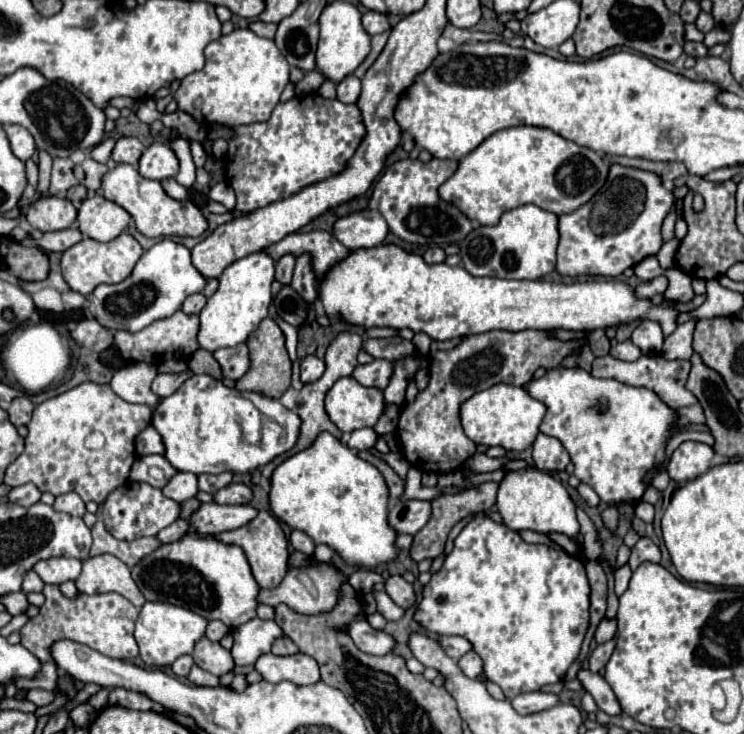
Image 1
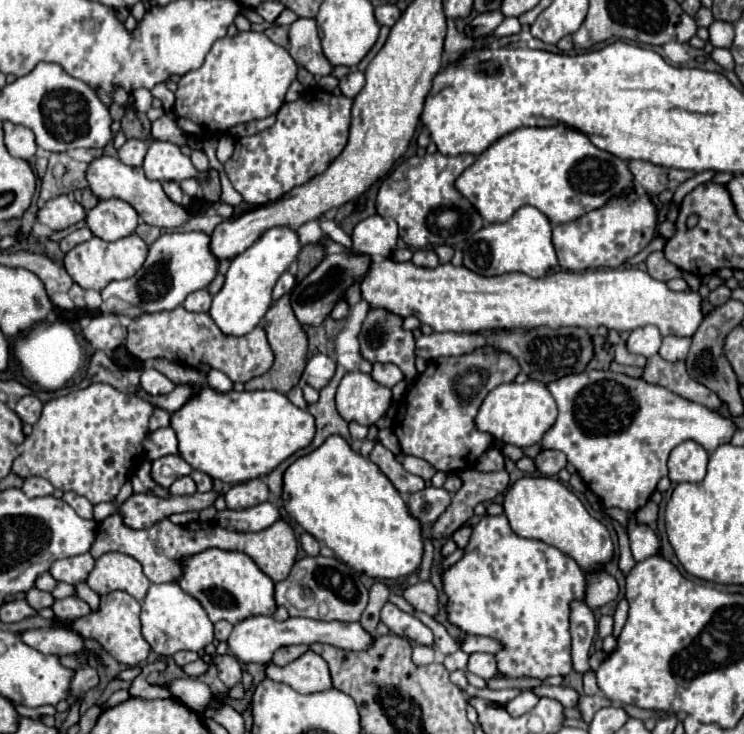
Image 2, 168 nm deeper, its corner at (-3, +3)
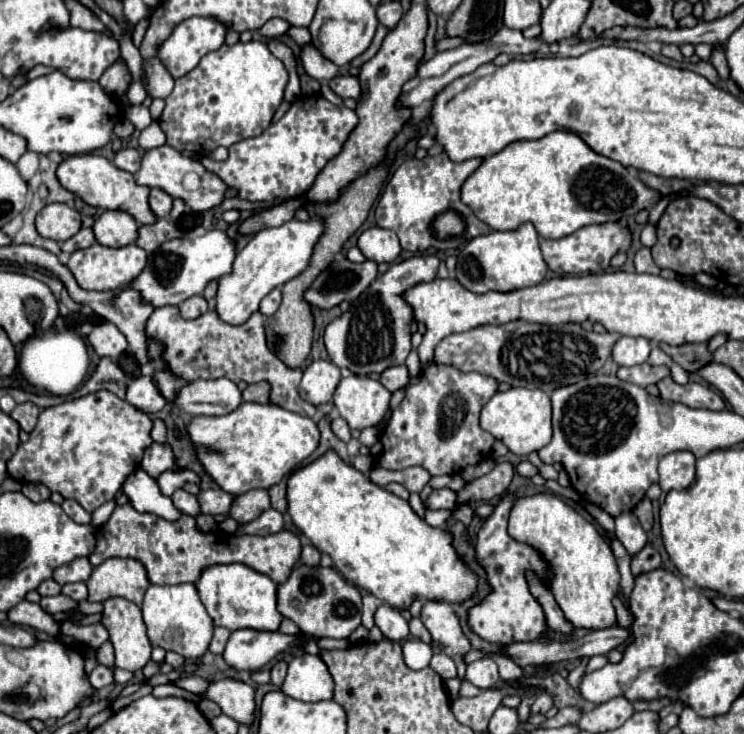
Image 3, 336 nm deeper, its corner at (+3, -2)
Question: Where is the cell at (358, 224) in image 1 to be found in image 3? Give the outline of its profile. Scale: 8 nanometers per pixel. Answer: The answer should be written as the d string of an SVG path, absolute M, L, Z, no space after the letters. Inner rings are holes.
M370 227L358 237L358 249L370 261L392 263L400 253L400 243L394 231L382 227Z

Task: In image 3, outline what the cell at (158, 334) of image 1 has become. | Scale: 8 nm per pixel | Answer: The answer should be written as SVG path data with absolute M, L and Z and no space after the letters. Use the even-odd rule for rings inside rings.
M158 307L146 321L146 337L164 347L162 357L170 371L180 379L194 381L226 377L232 383L268 381L274 389L274 405L280 405L304 417L316 417L316 407L304 401L298 393L302 371L288 369L266 347L262 313L254 313L244 325L224 325L224 321L220 321L214 311L208 311L202 317L188 321L180 317L178 307Z

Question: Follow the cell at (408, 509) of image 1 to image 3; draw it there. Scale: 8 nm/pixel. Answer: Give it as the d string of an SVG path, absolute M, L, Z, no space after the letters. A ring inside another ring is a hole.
M434 489L430 497L424 501L428 509L454 509L456 507L456 493L450 489Z

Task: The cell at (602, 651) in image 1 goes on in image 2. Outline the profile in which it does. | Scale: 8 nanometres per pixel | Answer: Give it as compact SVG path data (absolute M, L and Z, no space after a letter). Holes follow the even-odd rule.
M620 600L618 608L616 608L616 614L614 614L614 636L618 636L624 628L624 622L626 622L626 616L628 616L628 602L626 600Z

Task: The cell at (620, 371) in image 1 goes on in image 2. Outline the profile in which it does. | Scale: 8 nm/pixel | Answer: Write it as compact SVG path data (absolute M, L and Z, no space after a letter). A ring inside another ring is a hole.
M658 354L648 358L648 366L644 370L644 380L650 384L658 384L668 388L670 392L692 400L696 404L702 404L706 408L720 408L722 400L718 396L714 396L714 392L710 392L704 384L698 384L696 380L692 380L686 372L684 362L666 362L662 360Z

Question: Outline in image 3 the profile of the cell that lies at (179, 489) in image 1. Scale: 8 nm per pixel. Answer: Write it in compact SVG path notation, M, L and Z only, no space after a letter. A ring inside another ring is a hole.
M176 489L172 493L172 501L176 505L176 509L180 509L182 513L186 515L198 515L198 501L196 501L196 495L190 495L188 491L184 489Z

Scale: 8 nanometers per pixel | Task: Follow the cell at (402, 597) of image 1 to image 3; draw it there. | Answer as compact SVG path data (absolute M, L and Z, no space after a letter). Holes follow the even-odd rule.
M424 601L420 619L426 625L426 629L430 631L432 639L436 643L442 643L444 651L456 661L458 677L460 677L460 681L464 681L466 665L462 661L462 655L466 651L470 651L472 647L460 629L460 623L458 623L458 617L456 617L452 605L444 603L444 601Z

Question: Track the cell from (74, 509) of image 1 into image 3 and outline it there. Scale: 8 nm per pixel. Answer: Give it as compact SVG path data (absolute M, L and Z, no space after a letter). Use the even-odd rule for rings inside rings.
M64 501L62 503L62 509L64 509L64 513L68 515L68 517L72 517L76 523L90 523L90 513L88 511L84 511L84 507L78 503L78 501Z

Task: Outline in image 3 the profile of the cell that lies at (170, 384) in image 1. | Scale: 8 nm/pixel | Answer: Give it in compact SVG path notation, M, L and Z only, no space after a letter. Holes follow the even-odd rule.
M140 375L130 383L126 401L144 413L156 413L166 405L166 399L162 397L152 375Z

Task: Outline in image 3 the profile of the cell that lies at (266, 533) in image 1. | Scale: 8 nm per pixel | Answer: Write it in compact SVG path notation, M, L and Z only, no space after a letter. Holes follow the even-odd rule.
M130 503L116 507L110 519L100 525L96 533L96 549L88 557L96 567L108 557L130 557L146 567L152 585L180 585L196 583L202 569L216 563L244 563L250 569L268 575L274 583L284 583L288 573L300 557L300 539L290 531L274 535L228 535L228 533L202 533L190 515L182 515L170 523L152 513L140 513Z

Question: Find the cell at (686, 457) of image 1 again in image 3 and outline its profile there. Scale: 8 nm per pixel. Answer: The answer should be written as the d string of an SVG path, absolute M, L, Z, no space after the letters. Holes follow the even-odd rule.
M674 451L660 459L658 465L662 491L688 489L696 477L696 457L690 451Z

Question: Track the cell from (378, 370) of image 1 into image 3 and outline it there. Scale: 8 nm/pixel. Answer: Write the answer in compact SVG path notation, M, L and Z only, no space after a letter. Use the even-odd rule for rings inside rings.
M400 365L400 367L388 367L382 375L380 375L380 383L390 391L390 393L394 393L394 391L398 391L398 389L402 389L406 383L408 383L408 369L404 367L404 365Z

